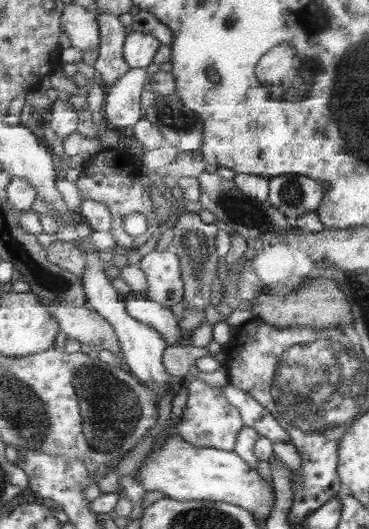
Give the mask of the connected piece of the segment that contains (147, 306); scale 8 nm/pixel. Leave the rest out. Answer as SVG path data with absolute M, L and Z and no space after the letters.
M136 292L126 298L126 303L127 311L136 317L136 320L159 330L160 334L168 341L169 346L180 346L187 342L180 321L176 321L176 316L172 314L170 307L152 301Z

